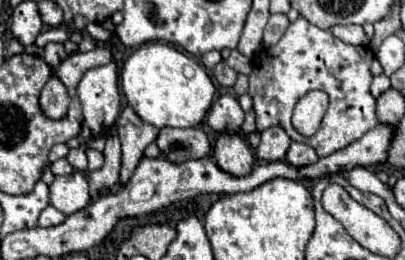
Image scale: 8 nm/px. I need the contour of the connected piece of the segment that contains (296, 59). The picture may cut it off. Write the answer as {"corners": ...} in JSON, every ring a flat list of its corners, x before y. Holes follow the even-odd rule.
{"corners":[[298,16,288,26,280,42,270,48,264,48,252,62,252,74,248,76,248,94,254,102,252,108,256,112,258,132,270,126,280,126,294,142,304,142,312,146,318,156,330,156,332,152,338,152,348,144,356,142,378,124,376,100,370,94,372,60,374,54,370,48,344,44,342,40,332,36,332,32,322,30,310,24,306,18],[310,90,326,92,330,96,330,106,324,114,320,130,314,136,304,138,292,128,290,118,294,104]]}

